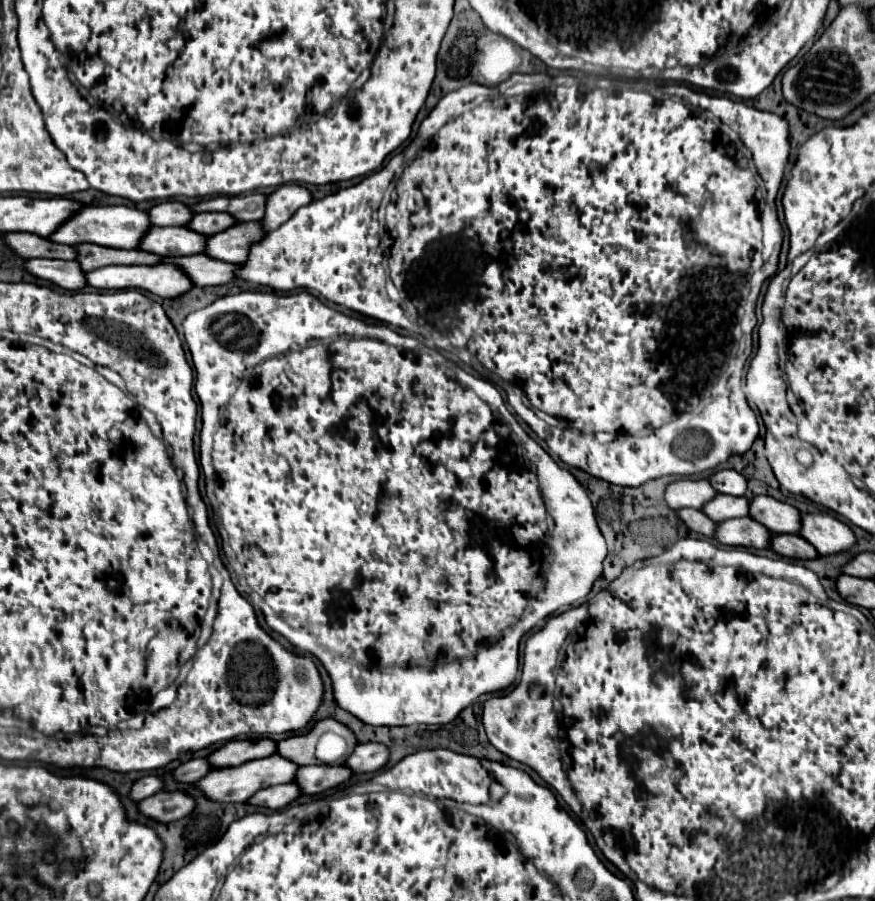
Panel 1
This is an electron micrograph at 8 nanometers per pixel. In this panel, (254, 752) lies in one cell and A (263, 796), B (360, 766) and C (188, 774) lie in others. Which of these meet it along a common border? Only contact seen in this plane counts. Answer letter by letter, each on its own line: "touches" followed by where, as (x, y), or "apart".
A: apart
B: apart
C: touches (208, 763)

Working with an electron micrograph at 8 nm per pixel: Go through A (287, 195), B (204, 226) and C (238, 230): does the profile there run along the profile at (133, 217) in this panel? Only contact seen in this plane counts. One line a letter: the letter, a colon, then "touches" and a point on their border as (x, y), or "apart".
A: apart
B: apart
C: apart

